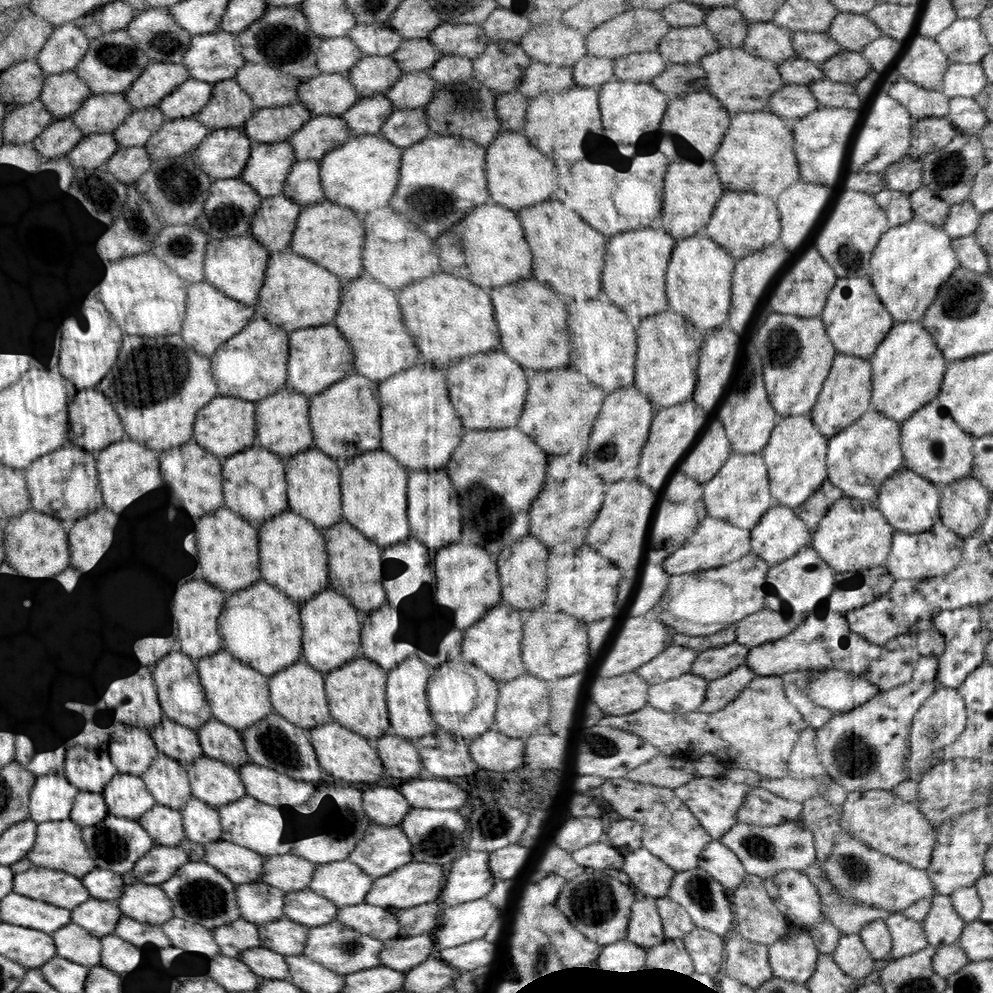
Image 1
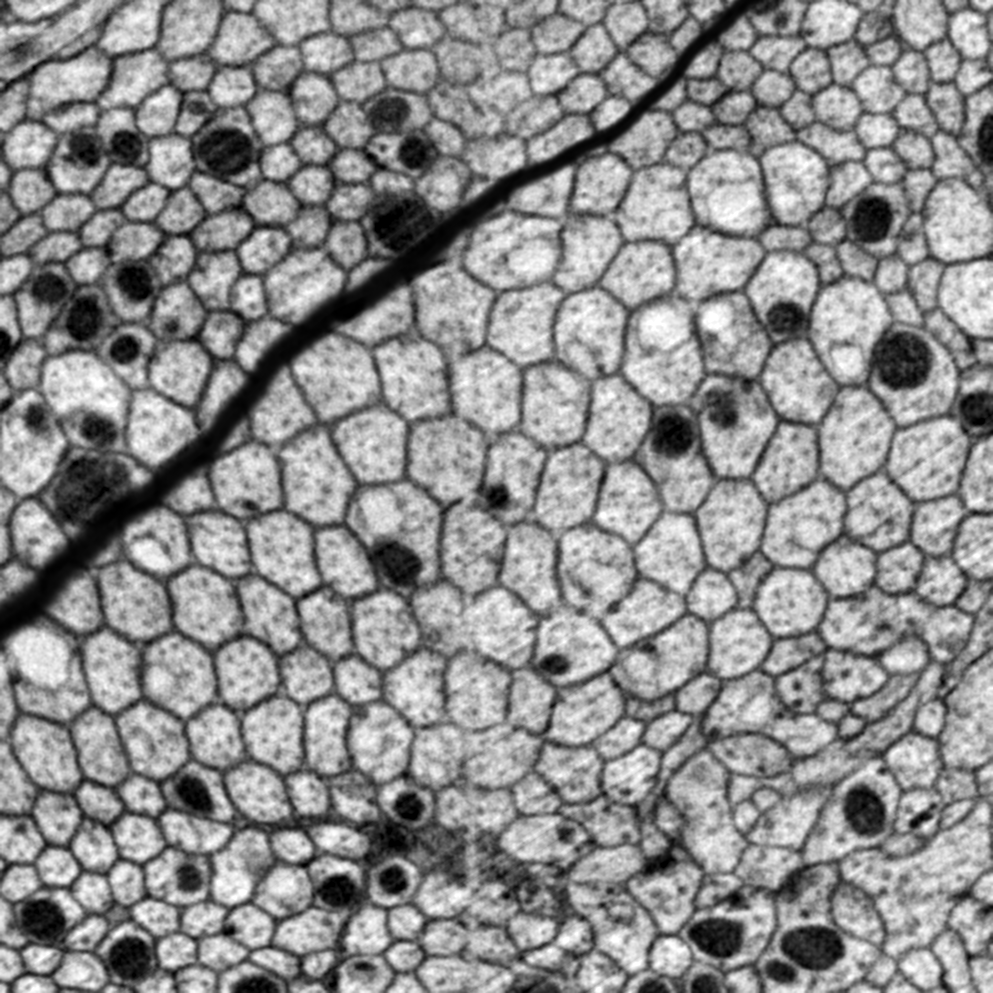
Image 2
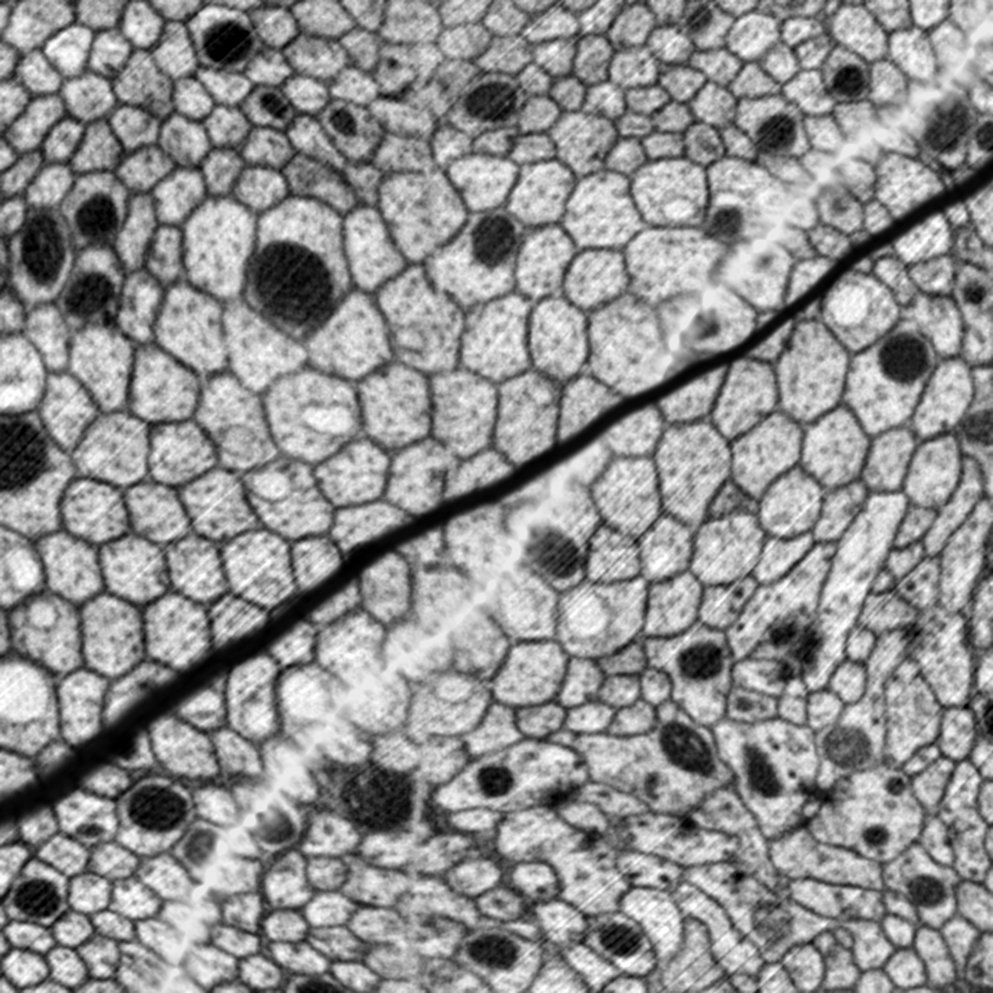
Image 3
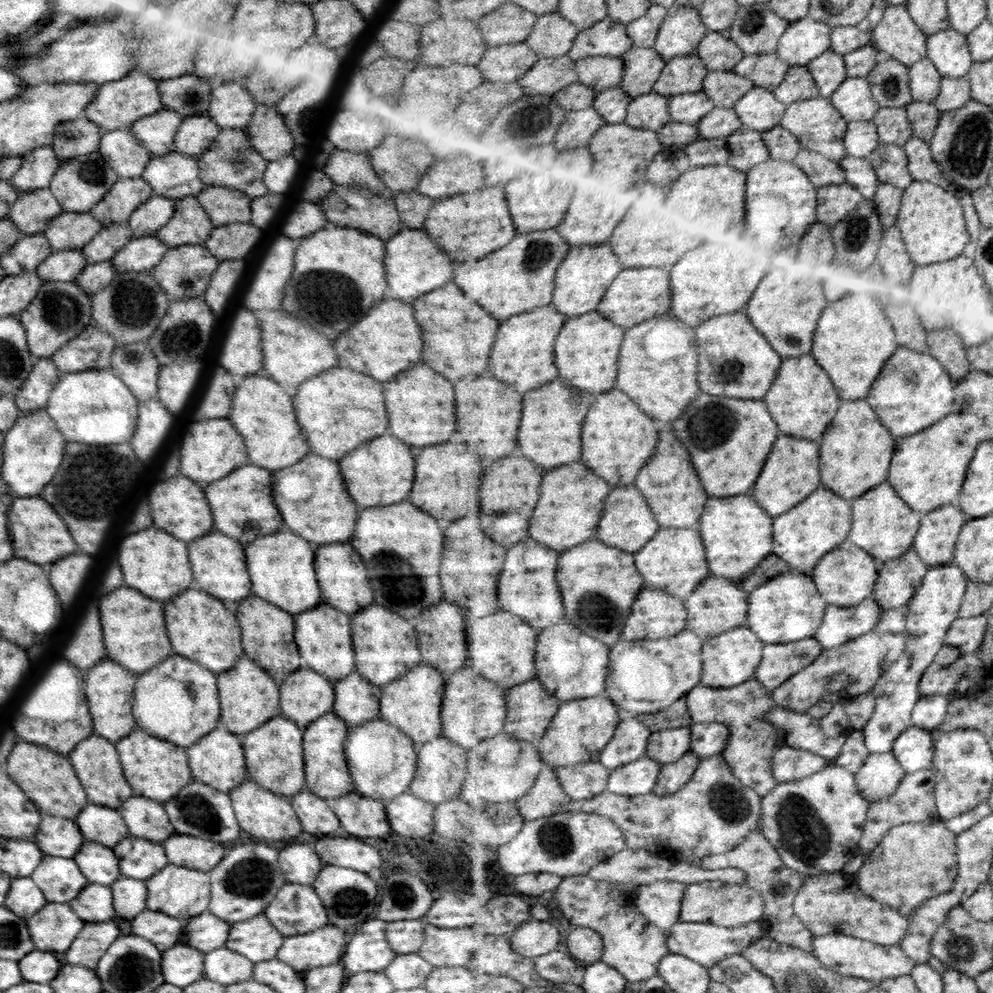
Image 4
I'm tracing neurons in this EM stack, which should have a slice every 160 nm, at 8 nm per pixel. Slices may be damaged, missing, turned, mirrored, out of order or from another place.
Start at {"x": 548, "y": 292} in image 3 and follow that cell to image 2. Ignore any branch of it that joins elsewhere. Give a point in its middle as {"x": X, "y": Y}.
{"x": 590, "y": 243}

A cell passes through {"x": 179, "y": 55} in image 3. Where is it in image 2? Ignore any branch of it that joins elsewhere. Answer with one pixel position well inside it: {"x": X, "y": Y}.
{"x": 269, "y": 113}

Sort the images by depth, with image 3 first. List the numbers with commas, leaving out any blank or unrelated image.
3, 4, 1, 2

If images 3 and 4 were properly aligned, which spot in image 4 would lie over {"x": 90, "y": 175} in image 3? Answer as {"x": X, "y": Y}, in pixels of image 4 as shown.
{"x": 172, "y": 253}

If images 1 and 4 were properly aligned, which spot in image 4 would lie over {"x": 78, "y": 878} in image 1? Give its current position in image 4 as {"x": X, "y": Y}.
{"x": 15, "y": 959}

